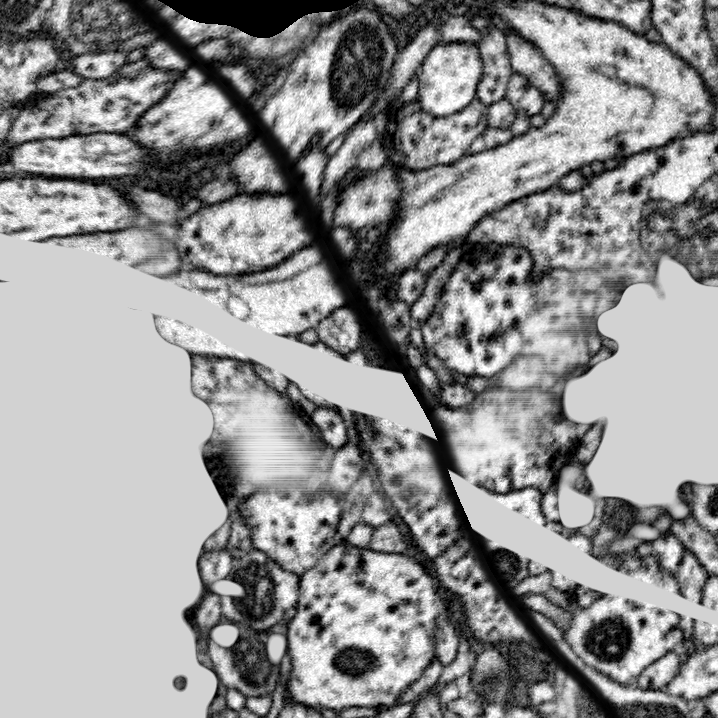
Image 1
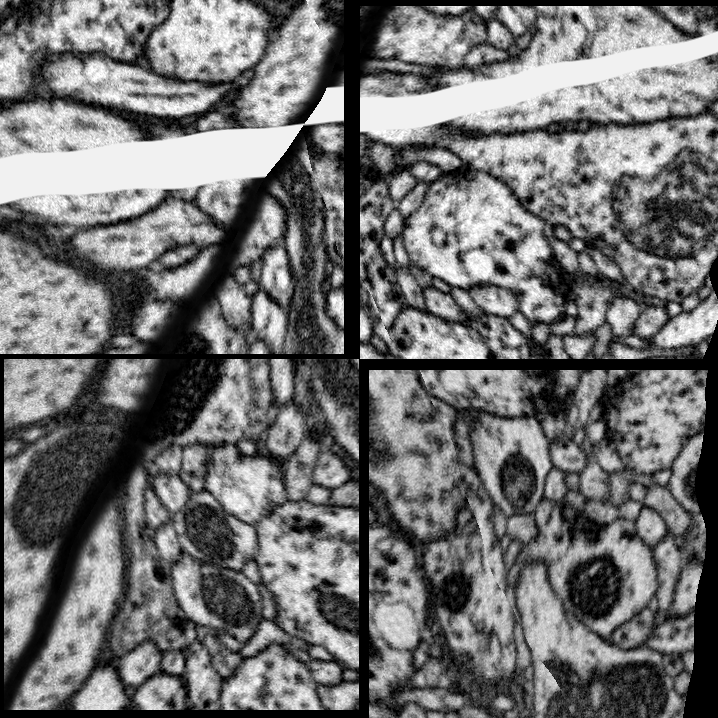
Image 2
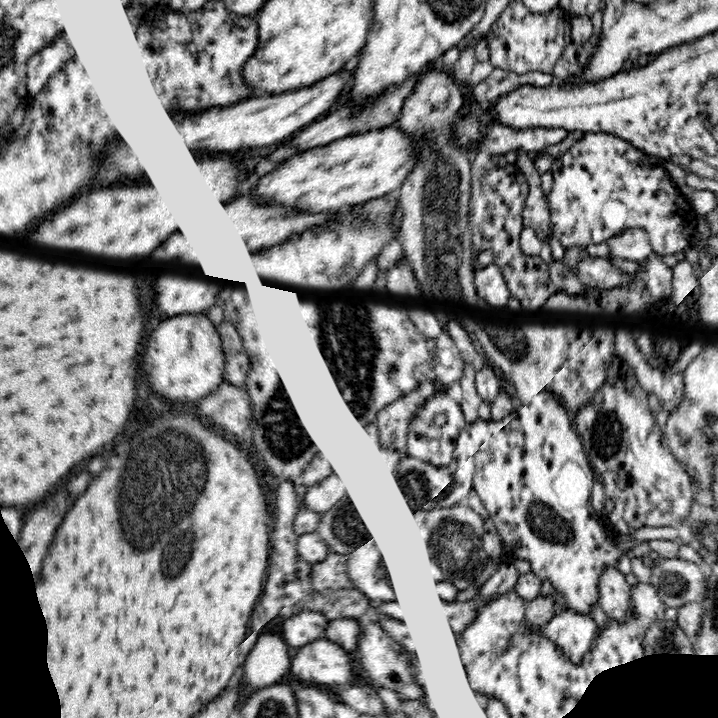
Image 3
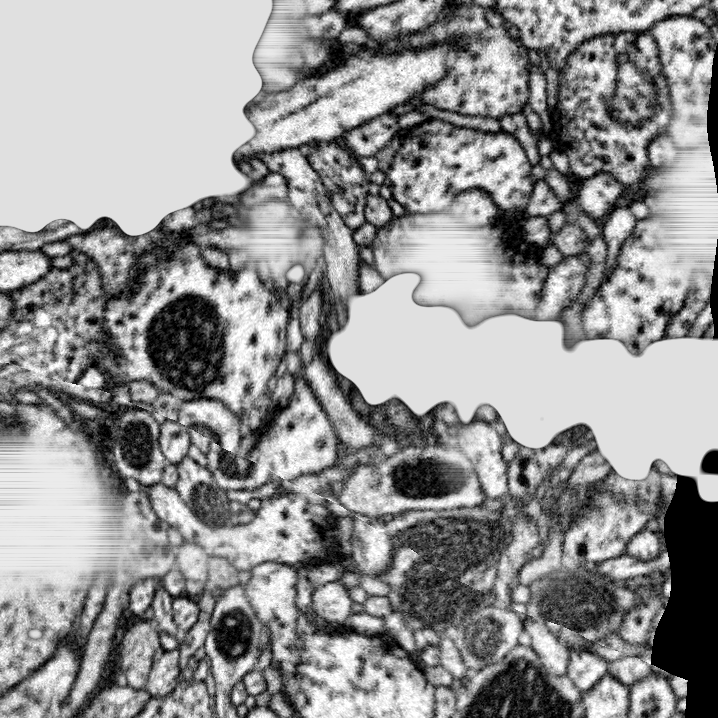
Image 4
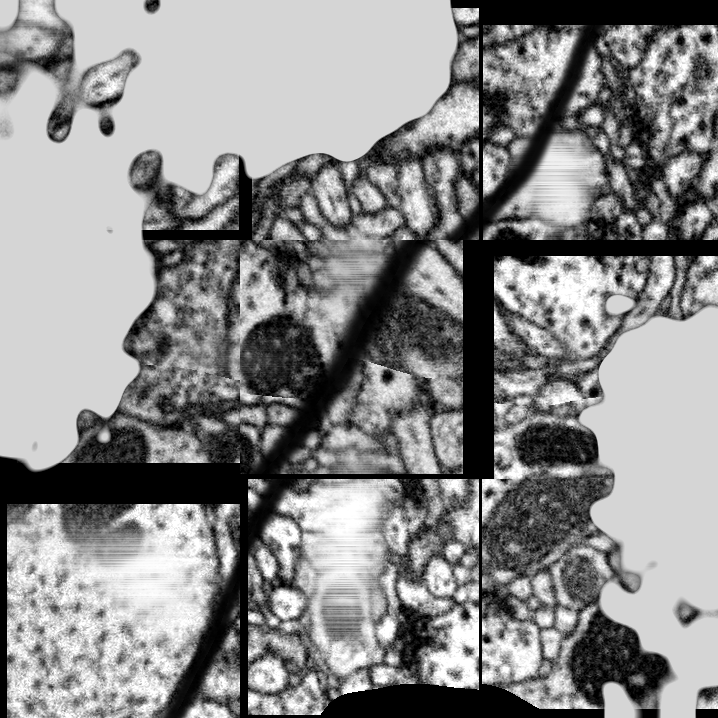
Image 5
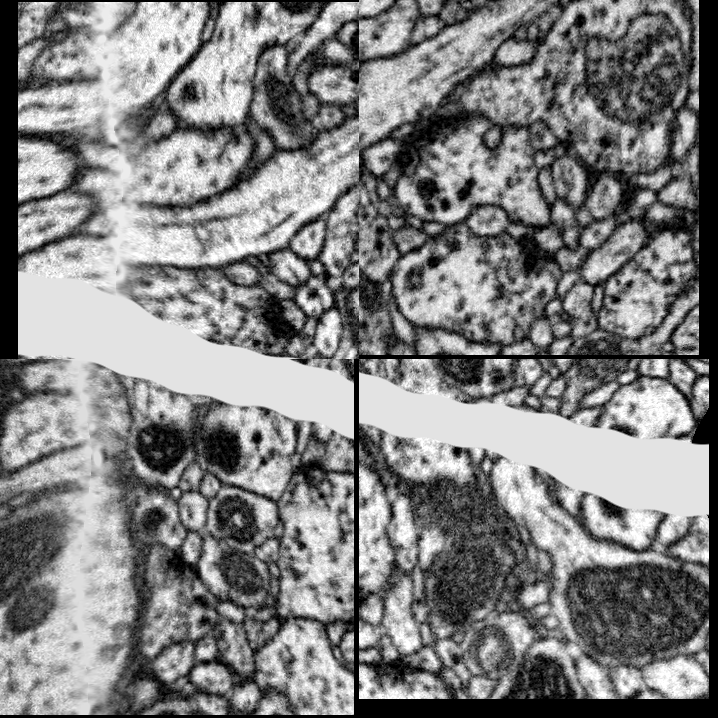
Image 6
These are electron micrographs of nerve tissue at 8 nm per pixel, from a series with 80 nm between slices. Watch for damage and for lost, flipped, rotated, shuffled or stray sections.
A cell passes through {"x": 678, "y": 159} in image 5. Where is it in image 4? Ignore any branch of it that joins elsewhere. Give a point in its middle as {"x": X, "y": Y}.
{"x": 595, "y": 194}

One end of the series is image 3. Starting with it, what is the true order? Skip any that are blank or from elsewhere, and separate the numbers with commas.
3, 2, 1, 6, 4, 5

